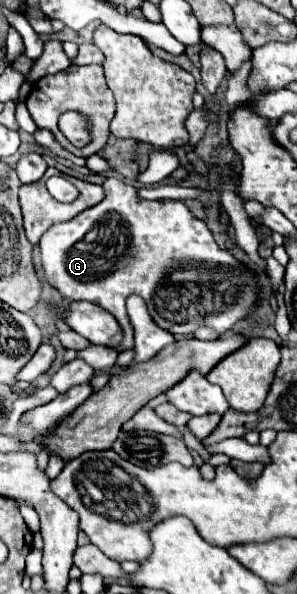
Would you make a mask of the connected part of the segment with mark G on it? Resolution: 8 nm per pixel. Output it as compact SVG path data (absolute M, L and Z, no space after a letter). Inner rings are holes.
M107 178L103 186L105 186L105 198L103 198L97 206L87 208L83 214L75 216L75 218L69 220L69 222L63 222L63 224L57 224L57 226L49 228L49 230L41 236L39 246L41 246L43 268L45 268L45 276L47 276L49 284L53 284L53 286L55 286L63 296L67 296L69 300L87 300L87 302L93 302L93 304L105 308L107 312L111 312L111 314L117 318L117 322L121 324L121 328L123 328L123 332L125 332L125 340L123 340L123 344L117 348L119 352L134 347L134 332L131 324L129 324L127 312L125 312L125 300L127 300L127 296L131 296L131 294L139 294L139 296L147 302L149 314L151 314L151 318L153 318L159 326L163 326L163 328L169 330L171 334L183 334L183 336L193 334L199 326L209 326L209 328L213 328L217 334L223 334L225 330L233 328L233 326L237 324L237 320L247 318L249 314L253 314L253 312L259 308L261 284L259 284L259 280L257 280L257 274L255 274L251 268L247 268L243 262L235 260L235 256L233 256L229 250L221 250L221 248L217 246L217 242L215 242L211 230L207 228L207 224L205 224L201 218L193 216L193 212L191 212L183 202L177 202L177 200L143 200L143 198L137 196L137 188L135 188L135 186L125 184L125 182L119 180L119 178Z

